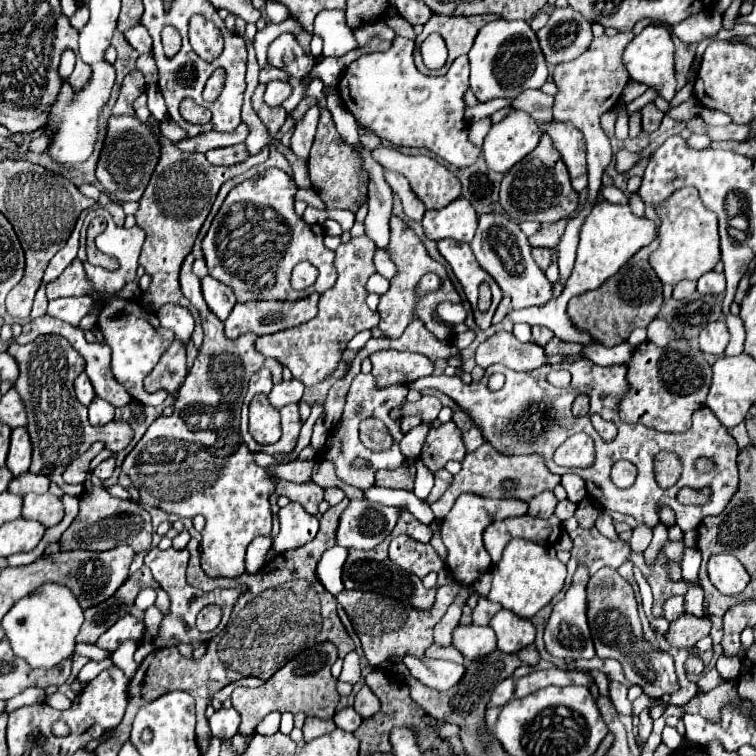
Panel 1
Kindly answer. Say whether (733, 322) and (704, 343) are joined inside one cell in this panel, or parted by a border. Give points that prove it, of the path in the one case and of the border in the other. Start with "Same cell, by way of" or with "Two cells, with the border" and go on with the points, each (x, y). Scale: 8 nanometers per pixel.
Two cells, with the border (723, 317), (726, 323), (726, 327), (728, 328), (728, 331), (730, 333), (729, 344), (725, 349), (724, 356)

